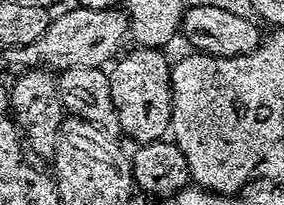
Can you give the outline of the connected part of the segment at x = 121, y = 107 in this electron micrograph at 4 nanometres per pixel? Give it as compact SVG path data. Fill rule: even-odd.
M135 47L132 50L132 53L124 52L110 66L107 78L118 132L144 145L164 140L171 128L171 68L163 49Z

